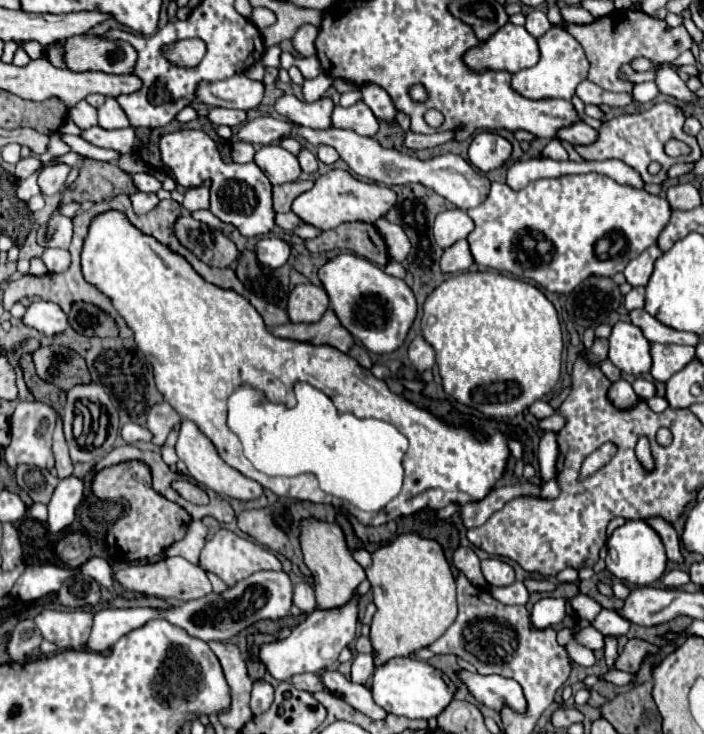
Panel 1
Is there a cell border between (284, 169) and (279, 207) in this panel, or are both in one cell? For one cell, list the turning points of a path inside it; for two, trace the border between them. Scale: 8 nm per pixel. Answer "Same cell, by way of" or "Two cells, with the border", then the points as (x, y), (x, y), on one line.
Two cells, with the border (273, 186), (294, 182), (302, 178)

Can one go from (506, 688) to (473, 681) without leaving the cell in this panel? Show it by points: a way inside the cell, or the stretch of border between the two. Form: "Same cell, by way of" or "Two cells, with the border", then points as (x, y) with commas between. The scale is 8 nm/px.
Same cell, by way of (490, 683)

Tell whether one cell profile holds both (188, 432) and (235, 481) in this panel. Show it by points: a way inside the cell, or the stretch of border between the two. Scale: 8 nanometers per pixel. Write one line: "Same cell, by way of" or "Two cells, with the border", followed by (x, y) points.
Same cell, by way of (208, 456)

